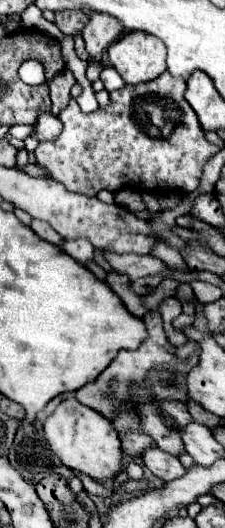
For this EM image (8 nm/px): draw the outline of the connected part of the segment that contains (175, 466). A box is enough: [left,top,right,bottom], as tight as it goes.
[141,447,185,481]

